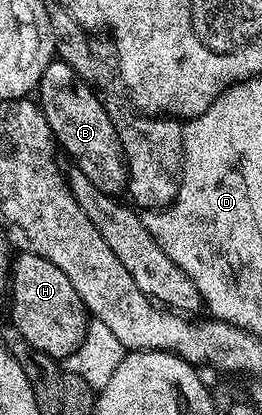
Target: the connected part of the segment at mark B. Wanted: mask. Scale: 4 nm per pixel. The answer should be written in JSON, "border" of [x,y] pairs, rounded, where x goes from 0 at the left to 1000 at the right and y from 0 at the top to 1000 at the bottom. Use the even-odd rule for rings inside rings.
{"border":[[[225,140],[195,145],[145,198],[137,248],[160,263],[218,354],[237,354],[282,383],[279,402],[313,410],[370,455],[424,467],[477,465],[481,378],[466,373],[435,296],[378,224],[298,171]]]}

